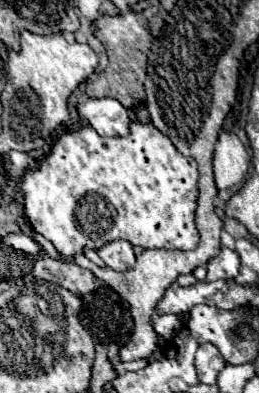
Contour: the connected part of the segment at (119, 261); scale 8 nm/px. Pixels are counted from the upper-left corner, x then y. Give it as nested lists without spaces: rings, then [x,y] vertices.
[[[111,241],[103,245],[101,249],[97,249],[97,255],[105,261],[107,267],[115,271],[125,271],[135,265],[133,245],[129,245],[127,241]]]

